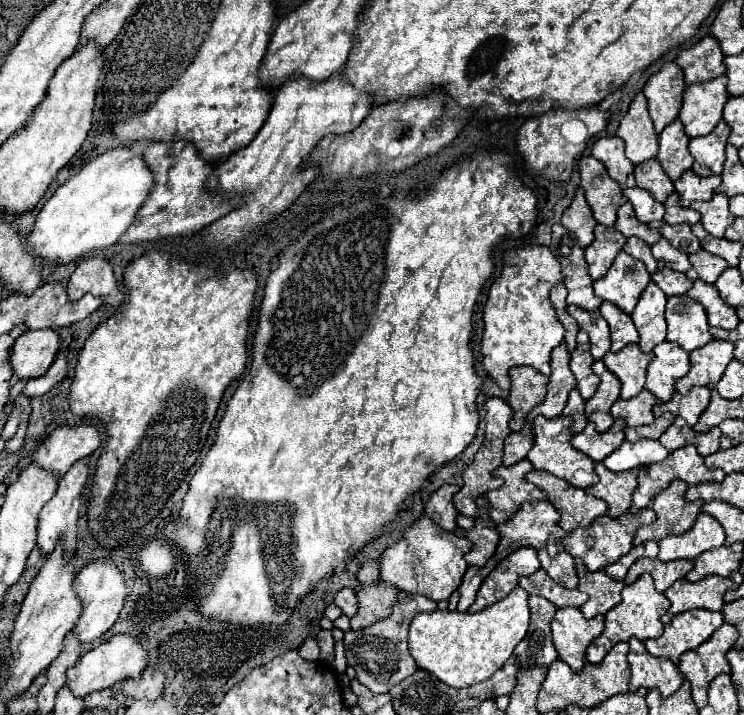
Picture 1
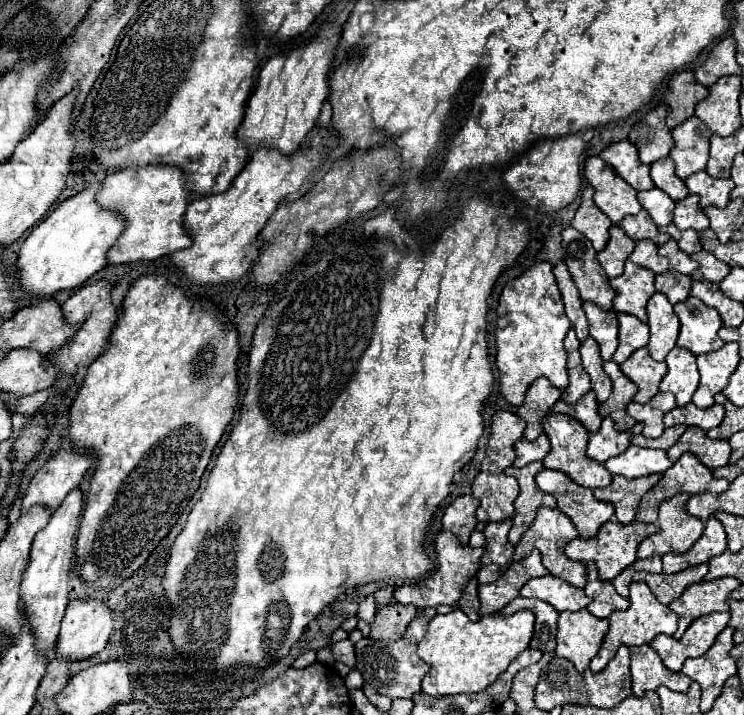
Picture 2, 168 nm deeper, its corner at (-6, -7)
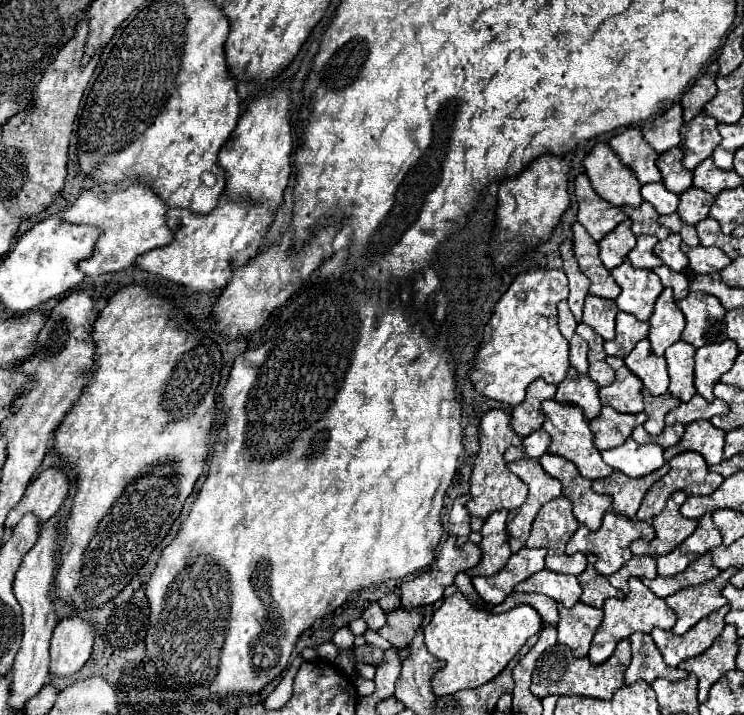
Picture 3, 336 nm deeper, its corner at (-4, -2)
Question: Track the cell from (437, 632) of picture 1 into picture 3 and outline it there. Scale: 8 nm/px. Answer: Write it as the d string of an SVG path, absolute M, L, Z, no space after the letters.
M461 593L447 597L443 605L433 613L431 623L425 627L425 645L429 653L445 661L445 667L439 669L431 687L437 697L451 695L461 689L475 689L491 681L501 669L513 659L515 653L527 643L527 639L541 629L541 617L529 605L517 605L505 613L487 613L479 611Z

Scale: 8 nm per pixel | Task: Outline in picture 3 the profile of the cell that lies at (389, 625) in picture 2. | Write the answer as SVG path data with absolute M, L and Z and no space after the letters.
M395 609L387 613L387 623L379 629L379 635L387 639L393 647L405 649L413 639L415 629L421 625L421 619L423 619L421 609L411 609L411 611Z

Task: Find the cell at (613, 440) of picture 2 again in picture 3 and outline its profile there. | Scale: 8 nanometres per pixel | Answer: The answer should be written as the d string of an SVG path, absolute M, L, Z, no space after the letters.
M603 407L599 417L589 421L589 427L595 435L593 437L595 447L599 451L605 451L605 449L623 445L623 441L637 427L637 417L635 415L621 415L619 411L613 411L611 407Z

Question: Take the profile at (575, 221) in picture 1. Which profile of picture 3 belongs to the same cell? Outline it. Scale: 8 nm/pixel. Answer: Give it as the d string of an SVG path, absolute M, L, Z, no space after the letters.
M579 175L575 179L575 197L579 203L577 221L595 241L607 237L619 223L627 219L619 207L611 207L609 203L601 201L601 197L593 191L587 175Z

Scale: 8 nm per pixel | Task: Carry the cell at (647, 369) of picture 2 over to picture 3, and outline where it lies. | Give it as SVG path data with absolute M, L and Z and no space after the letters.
M643 339L635 345L635 349L625 357L625 365L643 381L643 387L649 393L663 395L667 391L669 375L665 357L657 357L651 353L649 339Z

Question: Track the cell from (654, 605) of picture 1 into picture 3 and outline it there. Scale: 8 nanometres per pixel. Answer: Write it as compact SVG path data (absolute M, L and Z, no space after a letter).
M633 577L631 585L629 585L629 593L627 597L621 601L621 599L607 599L605 605L603 605L603 611L605 611L605 619L601 623L601 627L597 629L595 637L593 637L593 643L591 643L591 649L589 649L589 661L591 663L603 663L607 657L611 657L611 653L615 651L615 645L621 641L621 639L627 639L629 635L641 631L641 633L651 633L653 627L661 627L661 629L673 629L675 625L675 613L673 609L667 607L667 603L657 597L655 593L651 593L643 583L641 579Z

